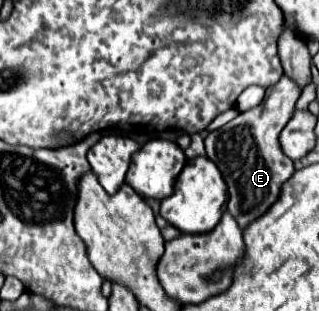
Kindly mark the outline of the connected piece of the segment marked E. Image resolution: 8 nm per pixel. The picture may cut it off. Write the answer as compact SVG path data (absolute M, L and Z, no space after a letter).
M283 75L273 87L265 91L261 111L239 113L237 125L229 121L219 131L215 129L205 137L207 157L219 167L229 189L227 209L241 229L259 219L279 199L281 185L295 173L293 161L279 147L279 133L291 119L299 95L301 89Z

